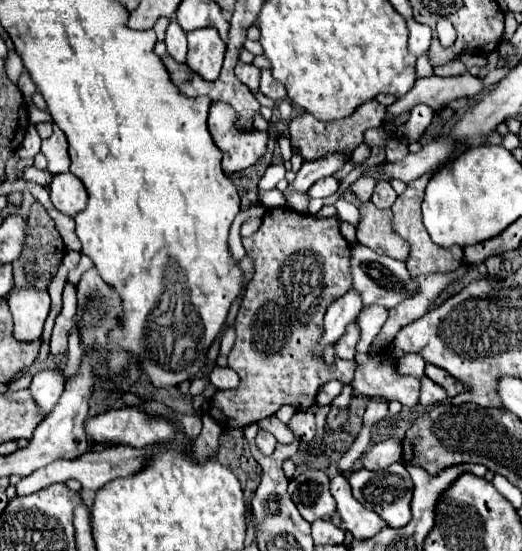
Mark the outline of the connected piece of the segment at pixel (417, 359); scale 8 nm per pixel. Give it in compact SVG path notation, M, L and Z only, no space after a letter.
M407 354L405 358L399 360L397 364L399 374L407 374L407 376L423 376L423 368L425 368L425 360L419 354Z

